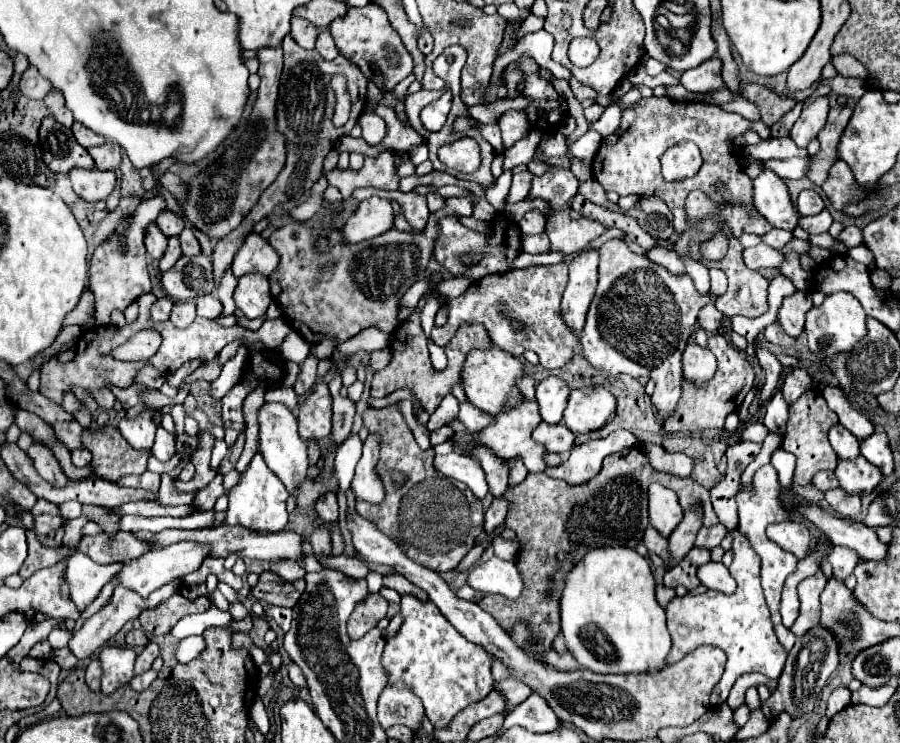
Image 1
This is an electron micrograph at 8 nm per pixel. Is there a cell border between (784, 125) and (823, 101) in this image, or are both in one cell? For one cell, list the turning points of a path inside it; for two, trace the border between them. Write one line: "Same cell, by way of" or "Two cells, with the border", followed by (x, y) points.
Two cells, with the border (789, 135), (791, 128), (795, 125), (795, 122), (799, 119), (799, 116), (801, 115), (801, 110), (803, 109), (803, 106)

